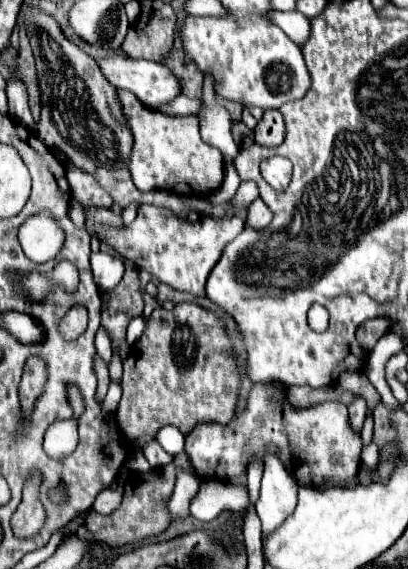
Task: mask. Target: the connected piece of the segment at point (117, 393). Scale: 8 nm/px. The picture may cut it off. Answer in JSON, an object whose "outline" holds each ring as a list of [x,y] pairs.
{"outline":[[[111,381],[105,399],[102,402],[102,410],[106,413],[115,413],[122,395],[121,384]]]}

